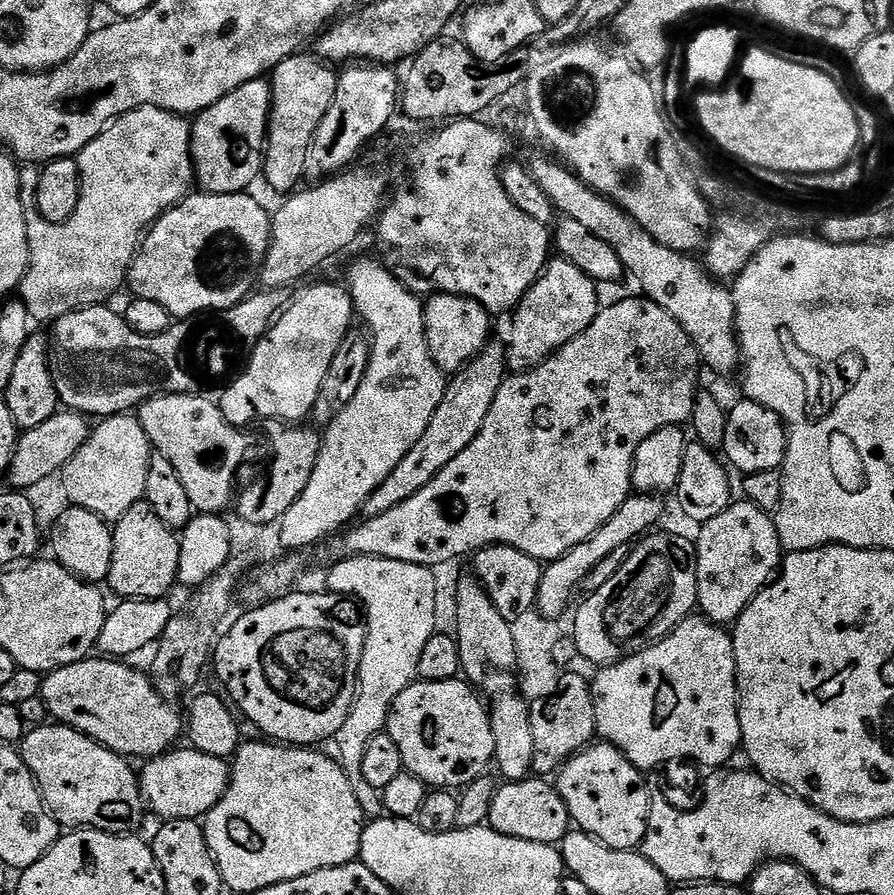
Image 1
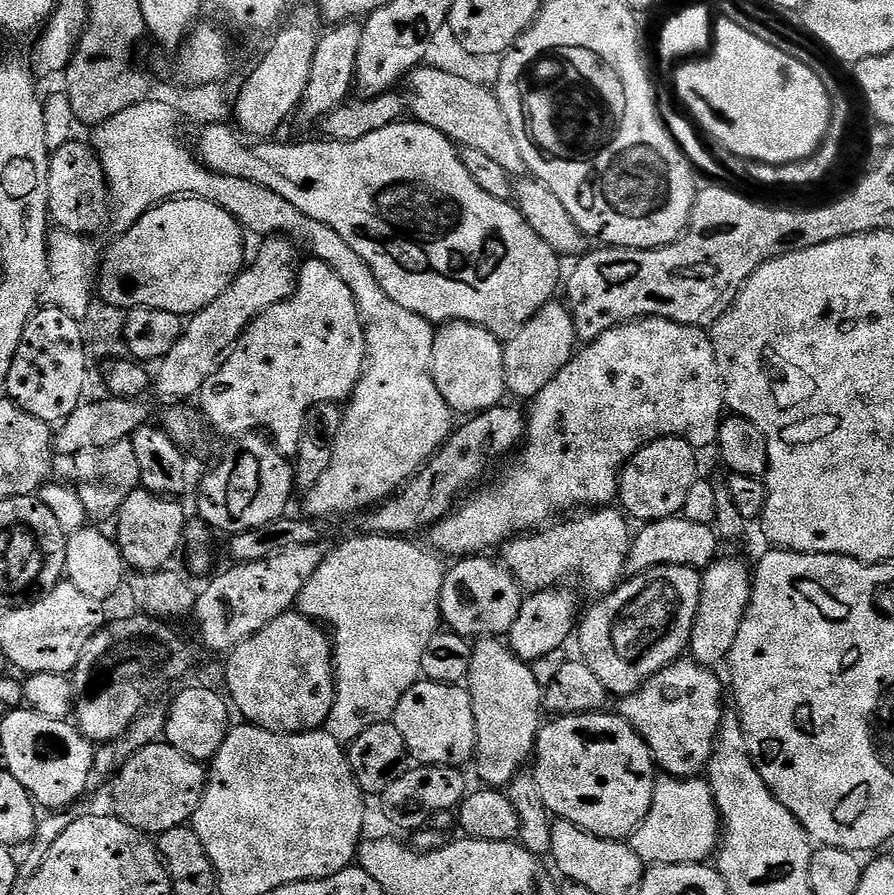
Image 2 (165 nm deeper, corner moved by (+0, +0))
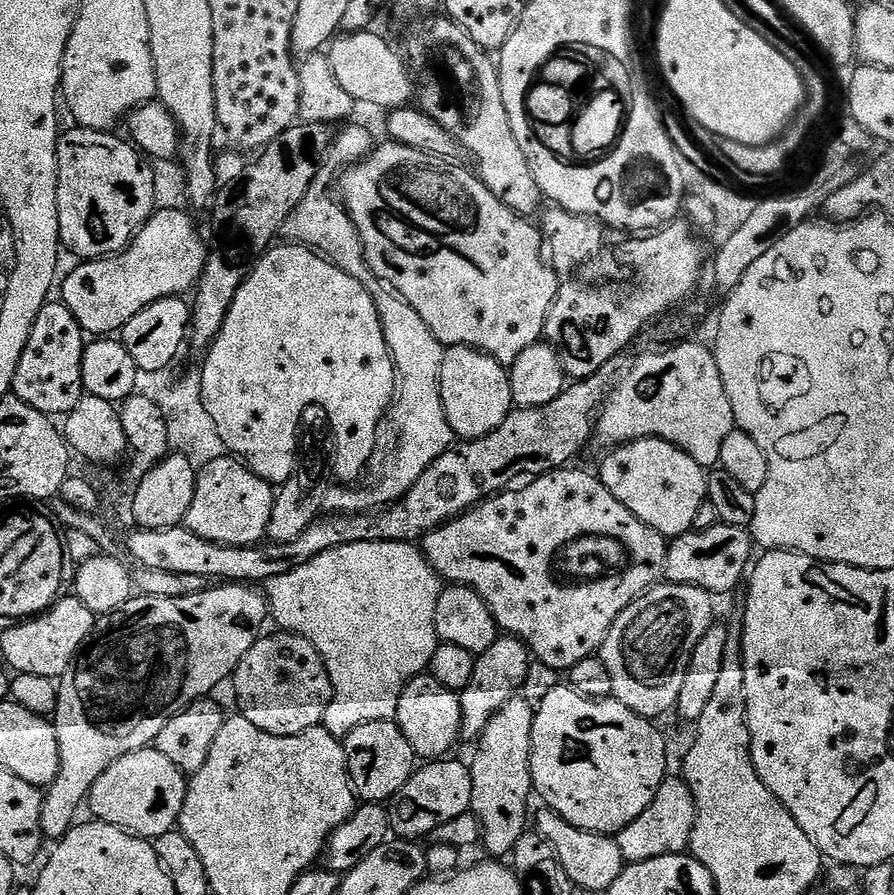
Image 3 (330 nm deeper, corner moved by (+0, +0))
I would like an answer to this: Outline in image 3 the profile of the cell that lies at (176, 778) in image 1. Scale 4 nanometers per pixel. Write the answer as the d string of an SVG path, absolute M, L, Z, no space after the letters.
M149 746L118 758L118 762L114 762L114 766L106 769L102 778L98 778L98 782L94 782L86 801L86 808L87 811L90 810L96 815L93 817L99 823L113 824L124 829L125 832L131 832L133 836L152 842L157 836L171 832L177 827L187 793L188 780L185 773L180 772L178 766L174 766L174 762L170 762L170 758L166 758L166 754L162 754L154 746Z

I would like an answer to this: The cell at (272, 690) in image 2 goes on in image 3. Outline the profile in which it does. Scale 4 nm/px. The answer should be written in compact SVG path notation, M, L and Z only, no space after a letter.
M283 630L275 633L277 636L261 635L254 646L242 658L234 673L236 680L236 700L240 703L239 715L254 722L258 730L266 730L266 734L275 736L293 736L306 730L323 725L326 706L332 701L332 683L330 674L314 646L306 642L306 638L296 636Z

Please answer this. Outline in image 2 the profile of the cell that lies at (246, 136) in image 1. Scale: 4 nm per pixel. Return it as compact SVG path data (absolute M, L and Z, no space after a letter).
M300 8L296 13L291 13L293 24L285 23L271 37L272 45L268 48L268 53L256 64L256 69L244 80L244 85L240 88L240 93L234 96L234 120L239 131L252 138L272 138L276 131L288 120L291 112L295 113L300 106L300 100L304 97L306 82L310 82L310 66L314 62L314 50L318 46L320 36L314 25L308 21L308 12Z

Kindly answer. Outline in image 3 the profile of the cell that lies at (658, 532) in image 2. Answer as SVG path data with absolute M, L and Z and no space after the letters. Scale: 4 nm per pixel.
M717 523L701 532L695 530L675 537L668 545L663 579L669 584L689 584L701 588L713 597L727 597L736 587L743 585L746 573L753 563L754 541L749 529Z

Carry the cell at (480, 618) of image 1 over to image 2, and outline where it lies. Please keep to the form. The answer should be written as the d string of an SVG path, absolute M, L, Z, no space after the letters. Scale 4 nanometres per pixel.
M486 636L475 641L470 658L470 674L466 687L474 706L474 726L476 727L476 772L488 786L507 786L529 763L536 750L536 736L542 727L540 712L544 708L544 688L532 673L531 663L520 660L512 653L503 639Z

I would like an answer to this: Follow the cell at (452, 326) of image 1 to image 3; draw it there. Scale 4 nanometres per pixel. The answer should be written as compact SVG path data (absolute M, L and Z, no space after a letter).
M445 347L440 367L440 389L442 390L442 406L446 410L446 422L450 422L453 437L460 440L477 440L490 434L490 430L502 426L502 422L514 408L508 374L509 369L505 365L497 362L493 356L479 352L477 348Z

